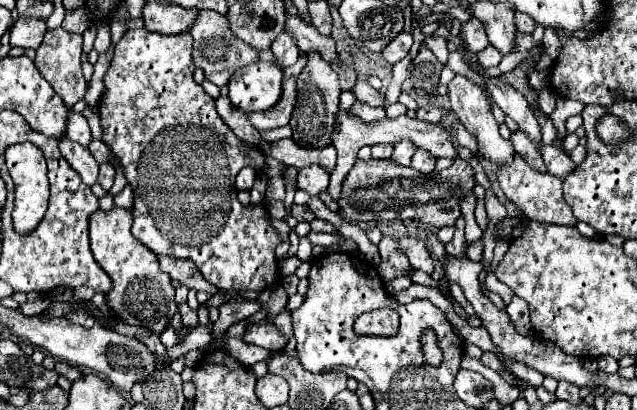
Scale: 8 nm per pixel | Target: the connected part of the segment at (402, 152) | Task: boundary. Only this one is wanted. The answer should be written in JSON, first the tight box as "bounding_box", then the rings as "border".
{"bounding_box":[390,141,414,167],"border":[[[400,141],[400,143],[396,143],[394,145],[394,151],[392,151],[392,157],[390,159],[394,159],[394,163],[398,163],[398,165],[402,165],[402,167],[408,167],[410,165],[410,161],[412,161],[412,155],[414,155],[414,143],[412,141]]]}

